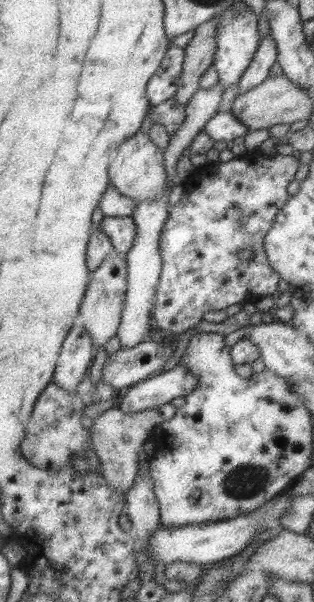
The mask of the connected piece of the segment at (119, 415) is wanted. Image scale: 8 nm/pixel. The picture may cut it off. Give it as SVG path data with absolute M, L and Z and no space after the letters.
M170 402L144 409L136 413L123 413L121 409L109 408L89 421L89 443L91 449L99 459L101 473L108 485L123 497L125 491L133 484L135 473L138 469L138 449L143 442L150 438L159 423L170 419L176 408Z

